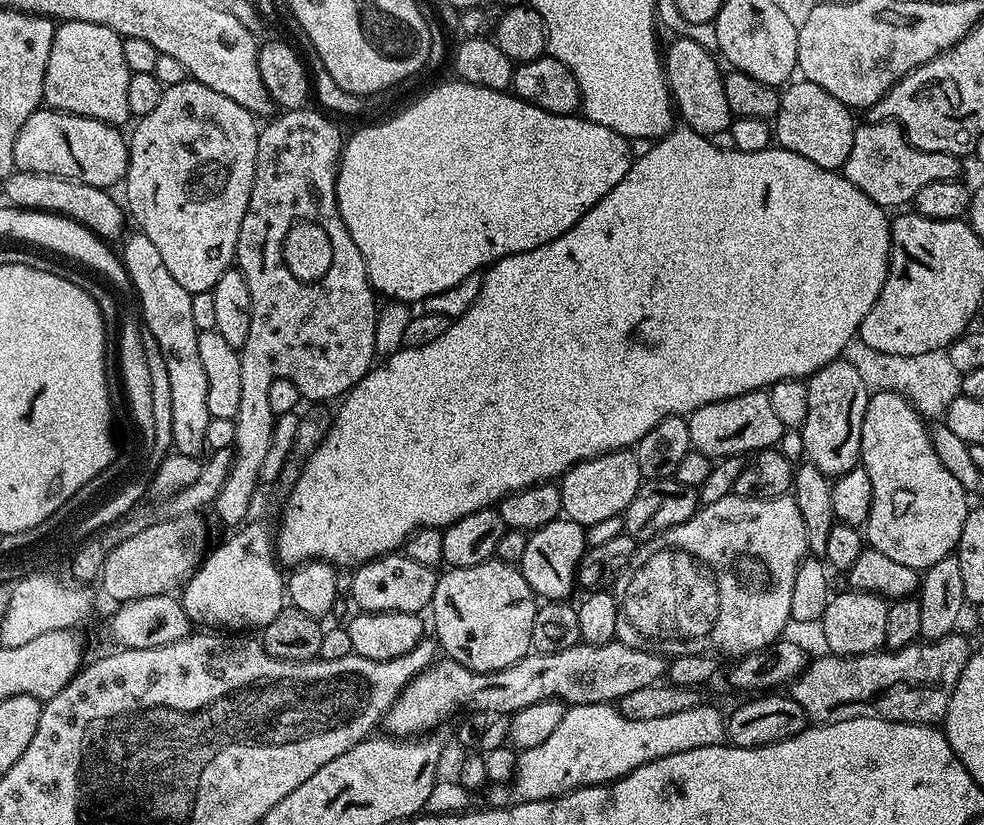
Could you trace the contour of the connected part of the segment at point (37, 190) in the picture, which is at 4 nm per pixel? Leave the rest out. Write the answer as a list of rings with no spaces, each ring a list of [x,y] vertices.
[[[16,170],[2,185],[2,192],[8,199],[5,201],[13,208],[32,209],[34,211],[52,212],[54,215],[68,216],[70,219],[84,224],[93,234],[105,242],[113,242],[112,240],[116,239],[119,241],[125,235],[125,209],[122,207],[121,201],[119,199],[116,201],[111,196],[113,193],[107,188],[90,186],[86,182],[67,180],[61,176]]]

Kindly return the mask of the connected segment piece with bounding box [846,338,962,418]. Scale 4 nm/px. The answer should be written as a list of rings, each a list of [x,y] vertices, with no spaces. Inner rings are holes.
[[[857,338],[848,345],[846,359],[852,363],[854,370],[858,370],[858,374],[862,374],[862,382],[866,382],[870,390],[900,392],[907,396],[925,417],[943,417],[950,402],[954,402],[954,398],[960,395],[962,373],[954,370],[954,365],[950,363],[948,353],[944,350],[913,356],[882,354]]]

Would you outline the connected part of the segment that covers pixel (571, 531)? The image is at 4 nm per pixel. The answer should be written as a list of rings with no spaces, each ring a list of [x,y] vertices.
[[[567,518],[546,522],[537,532],[527,537],[520,552],[518,569],[537,597],[545,601],[567,601],[572,588],[577,587],[576,571],[586,551],[585,525]]]

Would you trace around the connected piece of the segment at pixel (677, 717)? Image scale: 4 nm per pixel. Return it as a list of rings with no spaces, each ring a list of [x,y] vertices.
[[[701,702],[695,708],[682,710],[682,714],[670,714],[670,718],[626,718],[619,707],[612,704],[573,704],[565,711],[562,722],[542,742],[540,746],[523,749],[516,757],[516,770],[510,781],[512,792],[507,783],[495,784],[487,789],[487,803],[492,806],[504,806],[513,800],[538,802],[539,800],[555,800],[573,792],[575,788],[589,788],[595,784],[610,784],[620,780],[646,762],[654,762],[658,758],[666,758],[666,754],[678,754],[682,750],[694,750],[698,746],[714,746],[725,743],[726,716],[712,704]]]

